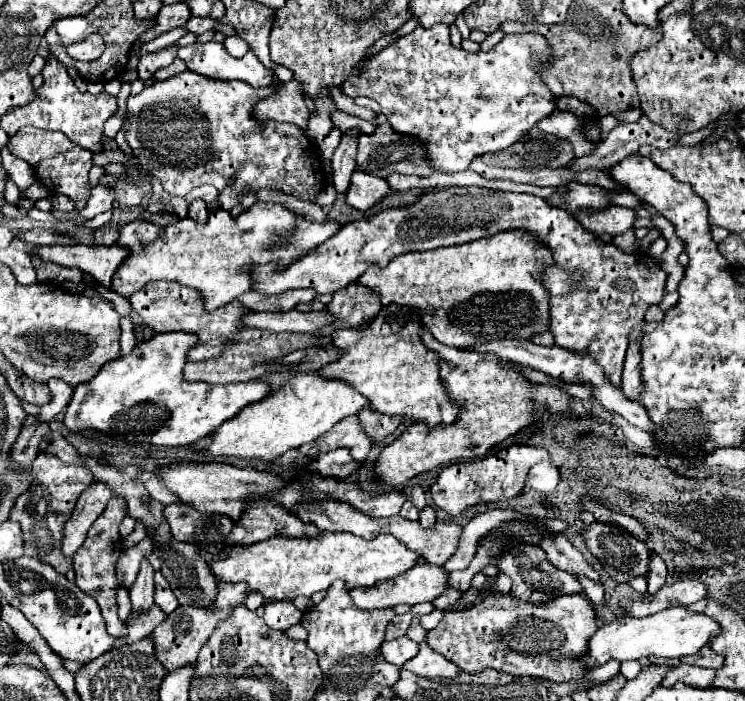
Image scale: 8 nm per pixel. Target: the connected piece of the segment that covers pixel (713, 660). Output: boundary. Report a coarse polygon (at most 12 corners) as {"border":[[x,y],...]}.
{"border":[[703,646],[697,654],[683,656],[683,664],[707,666],[719,670],[723,656],[711,646]]}

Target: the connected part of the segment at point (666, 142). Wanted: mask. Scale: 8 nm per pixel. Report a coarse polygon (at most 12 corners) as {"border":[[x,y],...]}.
{"border":[[619,122],[569,168],[607,170],[639,146],[671,148],[677,132],[651,122]]}

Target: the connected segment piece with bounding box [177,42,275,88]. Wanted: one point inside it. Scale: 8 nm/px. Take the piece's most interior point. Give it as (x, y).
(212, 60)

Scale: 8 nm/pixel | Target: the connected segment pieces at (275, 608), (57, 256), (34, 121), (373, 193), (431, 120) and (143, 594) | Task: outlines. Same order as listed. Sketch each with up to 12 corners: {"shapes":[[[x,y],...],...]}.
{"shapes":[[[293,602],[265,604],[265,624],[287,630],[301,622]],[[43,246],[31,254],[109,288],[127,248]],[[49,56],[35,100],[11,108],[1,128],[61,130],[103,152],[117,96],[83,94]],[[355,172],[345,198],[367,212],[395,190],[379,176]],[[447,24],[363,60],[379,102],[433,170],[461,172],[553,114],[549,42],[471,54]],[[145,558],[129,588],[133,614],[145,614],[153,602],[153,568]]]}

